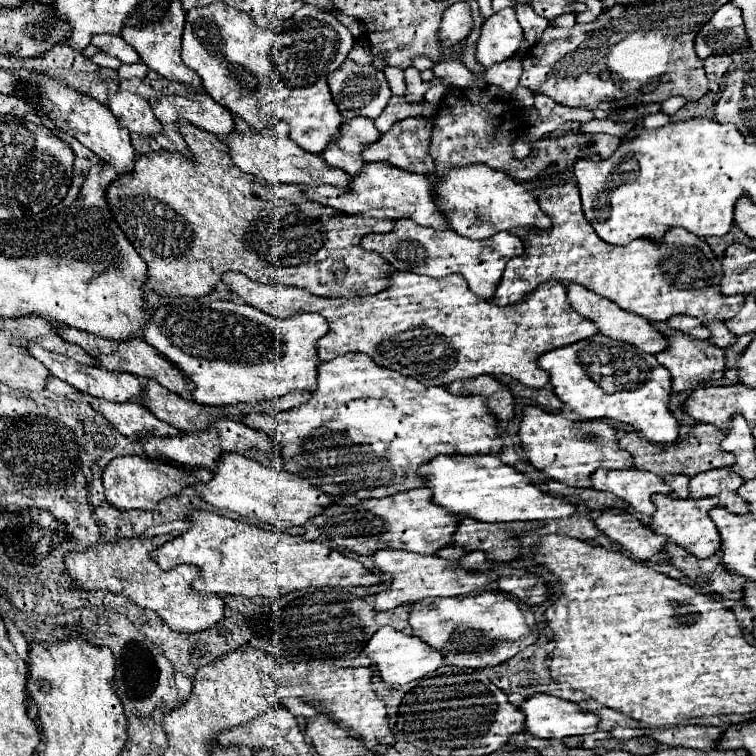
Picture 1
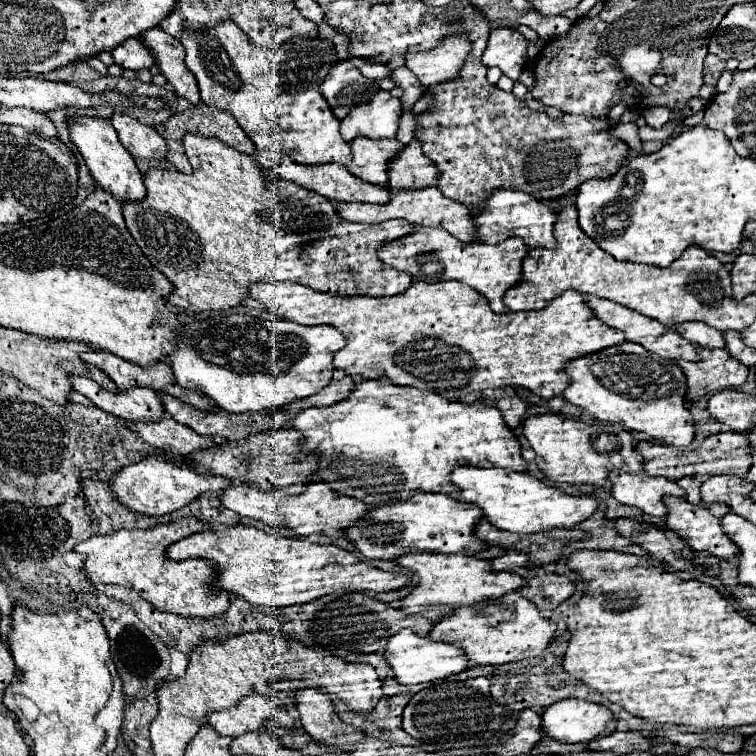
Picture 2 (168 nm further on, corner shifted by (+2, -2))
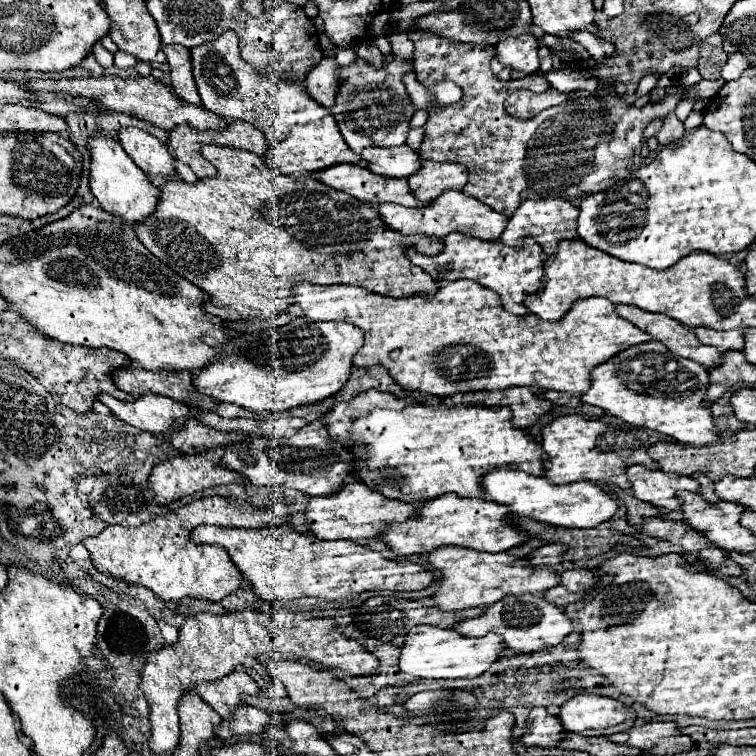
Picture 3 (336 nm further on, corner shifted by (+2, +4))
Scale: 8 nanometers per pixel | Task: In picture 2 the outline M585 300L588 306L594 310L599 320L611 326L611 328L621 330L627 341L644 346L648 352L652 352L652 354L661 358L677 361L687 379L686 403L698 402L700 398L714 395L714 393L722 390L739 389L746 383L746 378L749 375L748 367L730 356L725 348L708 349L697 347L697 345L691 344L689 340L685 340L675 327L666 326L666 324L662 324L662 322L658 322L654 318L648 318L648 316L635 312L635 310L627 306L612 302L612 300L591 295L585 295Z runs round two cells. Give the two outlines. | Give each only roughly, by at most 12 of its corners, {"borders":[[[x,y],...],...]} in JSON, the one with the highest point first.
{"borders":[[[585,295],[599,320],[672,361],[699,362],[697,345],[654,318]],[[698,347],[677,361],[686,403],[746,383],[748,367],[725,349]]]}

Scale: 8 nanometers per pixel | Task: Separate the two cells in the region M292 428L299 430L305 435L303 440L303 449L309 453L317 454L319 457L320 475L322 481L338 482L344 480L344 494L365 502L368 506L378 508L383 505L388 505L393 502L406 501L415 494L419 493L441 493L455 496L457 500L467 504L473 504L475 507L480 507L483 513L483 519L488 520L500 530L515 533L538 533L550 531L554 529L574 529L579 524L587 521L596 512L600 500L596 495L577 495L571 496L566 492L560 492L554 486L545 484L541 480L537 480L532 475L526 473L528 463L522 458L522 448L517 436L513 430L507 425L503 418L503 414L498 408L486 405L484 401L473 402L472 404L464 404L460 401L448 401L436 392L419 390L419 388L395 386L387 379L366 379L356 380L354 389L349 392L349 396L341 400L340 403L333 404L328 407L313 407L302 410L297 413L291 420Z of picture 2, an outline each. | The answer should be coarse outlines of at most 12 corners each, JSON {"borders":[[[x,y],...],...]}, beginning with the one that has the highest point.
{"borders":[[[356,380],[291,420],[322,481],[378,508],[526,472],[498,408]],[[458,466],[457,500],[508,532],[574,529],[600,504],[526,472]]]}

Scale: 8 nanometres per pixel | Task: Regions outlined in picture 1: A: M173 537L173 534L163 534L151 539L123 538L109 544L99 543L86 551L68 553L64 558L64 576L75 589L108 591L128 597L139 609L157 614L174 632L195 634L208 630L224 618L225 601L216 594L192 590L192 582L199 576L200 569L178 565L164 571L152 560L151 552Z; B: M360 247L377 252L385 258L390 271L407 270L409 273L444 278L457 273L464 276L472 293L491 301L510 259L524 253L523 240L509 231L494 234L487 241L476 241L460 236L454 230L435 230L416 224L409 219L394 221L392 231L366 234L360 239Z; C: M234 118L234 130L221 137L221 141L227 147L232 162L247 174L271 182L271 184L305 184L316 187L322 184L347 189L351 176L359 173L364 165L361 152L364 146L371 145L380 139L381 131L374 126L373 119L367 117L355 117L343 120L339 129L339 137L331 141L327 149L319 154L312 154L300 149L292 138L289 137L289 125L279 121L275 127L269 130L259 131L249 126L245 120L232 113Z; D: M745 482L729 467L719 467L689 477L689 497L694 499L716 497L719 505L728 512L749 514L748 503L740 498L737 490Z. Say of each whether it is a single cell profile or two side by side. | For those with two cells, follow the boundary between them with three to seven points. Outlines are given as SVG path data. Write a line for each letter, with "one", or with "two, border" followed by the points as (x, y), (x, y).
A: one
B: one
C: two, border (319, 156), (328, 164), (344, 171), (350, 177)
D: one

